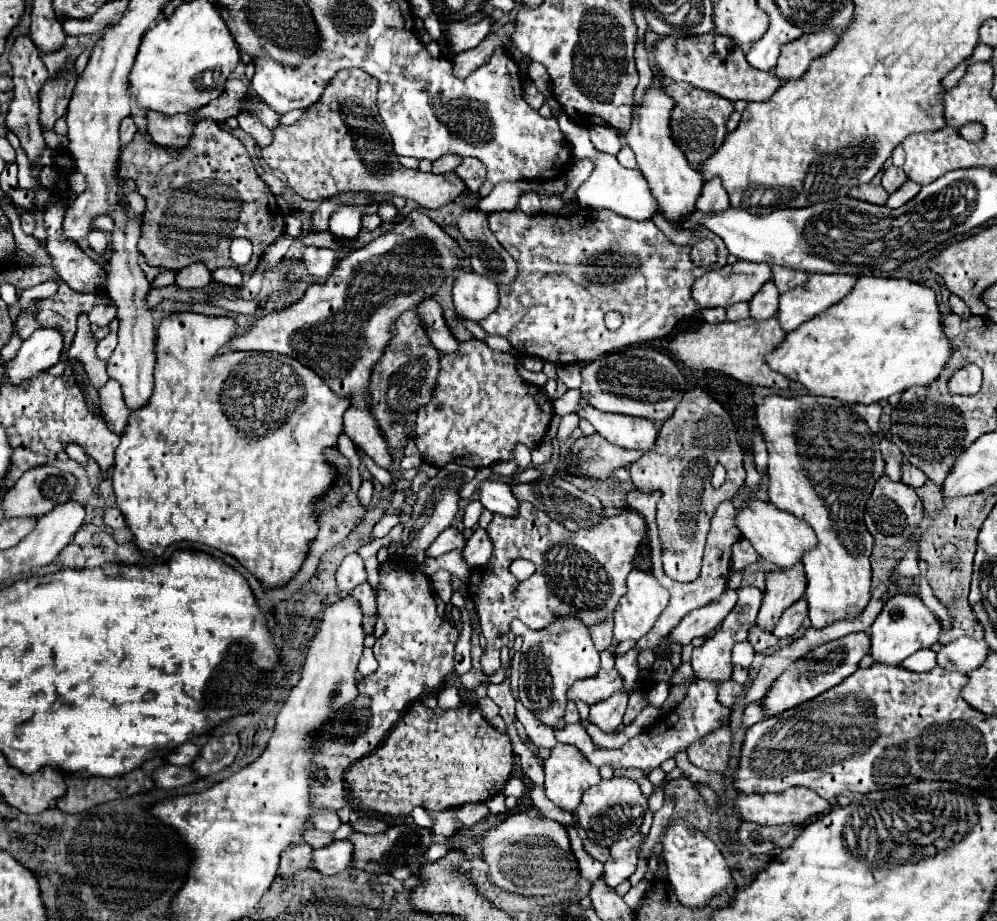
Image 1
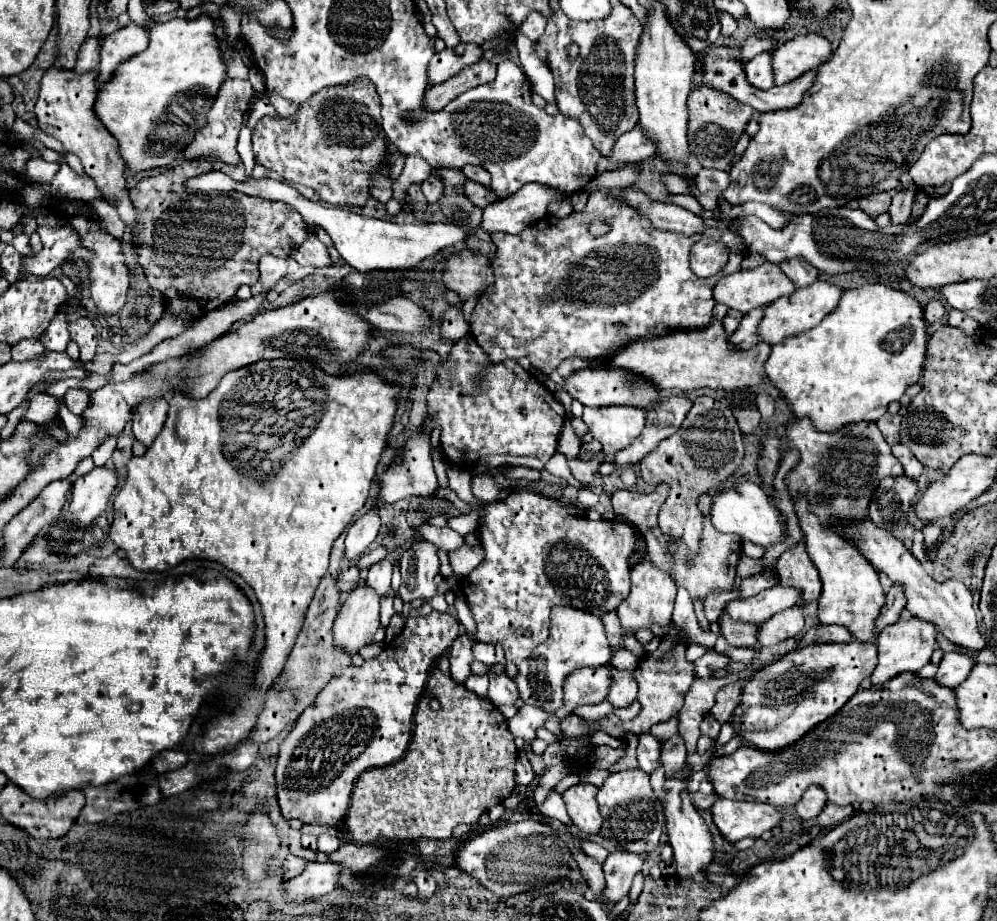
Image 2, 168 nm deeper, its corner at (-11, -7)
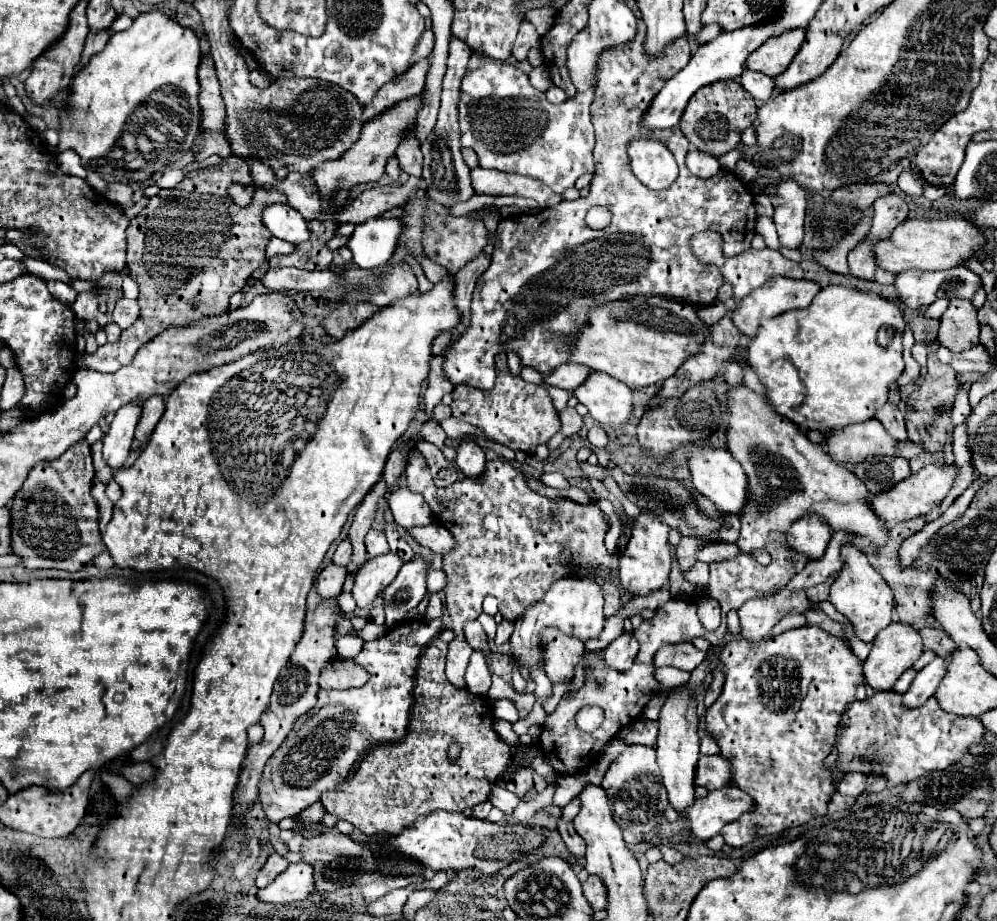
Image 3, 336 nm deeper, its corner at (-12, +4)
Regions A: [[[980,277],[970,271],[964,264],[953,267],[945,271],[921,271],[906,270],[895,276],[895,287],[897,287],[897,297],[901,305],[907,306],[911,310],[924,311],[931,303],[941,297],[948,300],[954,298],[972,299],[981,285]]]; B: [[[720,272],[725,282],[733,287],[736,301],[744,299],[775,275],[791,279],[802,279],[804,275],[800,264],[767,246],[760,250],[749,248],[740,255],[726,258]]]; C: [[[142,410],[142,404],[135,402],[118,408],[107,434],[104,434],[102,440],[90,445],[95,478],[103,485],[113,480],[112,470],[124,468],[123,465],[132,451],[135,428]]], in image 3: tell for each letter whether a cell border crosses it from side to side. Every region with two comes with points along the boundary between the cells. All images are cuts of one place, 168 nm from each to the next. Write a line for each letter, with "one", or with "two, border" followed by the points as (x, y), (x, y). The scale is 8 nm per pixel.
A: one
B: one
C: two, border (102, 440), (101, 454), (111, 470)

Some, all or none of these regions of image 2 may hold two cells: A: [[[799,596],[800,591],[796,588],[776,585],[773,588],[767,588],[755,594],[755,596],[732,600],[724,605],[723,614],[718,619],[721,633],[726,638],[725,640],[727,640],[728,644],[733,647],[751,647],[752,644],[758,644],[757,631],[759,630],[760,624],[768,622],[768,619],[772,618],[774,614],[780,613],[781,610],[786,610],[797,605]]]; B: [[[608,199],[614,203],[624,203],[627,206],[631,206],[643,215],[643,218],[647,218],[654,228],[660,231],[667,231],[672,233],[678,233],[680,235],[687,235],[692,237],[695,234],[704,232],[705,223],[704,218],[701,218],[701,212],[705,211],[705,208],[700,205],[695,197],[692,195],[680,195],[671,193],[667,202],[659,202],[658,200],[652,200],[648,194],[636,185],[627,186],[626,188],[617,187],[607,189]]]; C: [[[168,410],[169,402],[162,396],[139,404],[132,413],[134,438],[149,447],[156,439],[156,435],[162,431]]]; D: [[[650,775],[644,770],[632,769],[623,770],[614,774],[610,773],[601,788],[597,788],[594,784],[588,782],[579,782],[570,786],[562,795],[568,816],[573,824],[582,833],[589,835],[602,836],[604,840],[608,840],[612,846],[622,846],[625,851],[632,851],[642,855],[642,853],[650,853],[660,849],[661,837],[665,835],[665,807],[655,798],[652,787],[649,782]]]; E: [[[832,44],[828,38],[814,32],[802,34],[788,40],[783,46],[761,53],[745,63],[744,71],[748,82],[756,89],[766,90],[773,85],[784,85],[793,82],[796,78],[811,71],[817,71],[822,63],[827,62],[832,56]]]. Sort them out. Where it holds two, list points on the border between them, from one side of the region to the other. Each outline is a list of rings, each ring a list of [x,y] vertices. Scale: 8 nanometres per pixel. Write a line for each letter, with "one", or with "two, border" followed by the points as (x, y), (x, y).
A: two, border (723, 614), (726, 614), (735, 621), (753, 623), (758, 627)
B: two, border (667, 202), (681, 205), (699, 215)
C: one
D: two, border (599, 788), (595, 796), (602, 819), (599, 833)
E: two, border (771, 51), (772, 77), (775, 84)

